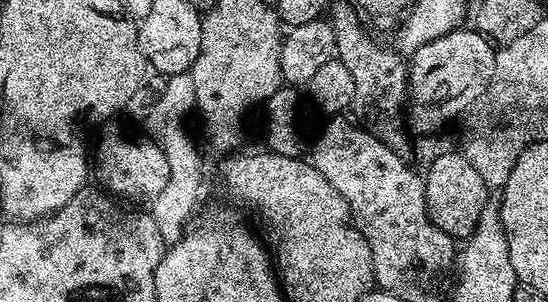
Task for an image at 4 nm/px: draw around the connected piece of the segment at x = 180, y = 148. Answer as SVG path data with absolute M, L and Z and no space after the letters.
M181 72L170 75L163 90L158 94L146 118L145 126L148 139L161 148L168 163L169 177L164 189L149 204L149 213L159 228L160 236L167 244L172 244L181 238L188 222L194 215L194 208L199 198L203 182L203 160L195 150L192 140L184 126L189 114L196 111L197 93L191 74Z

